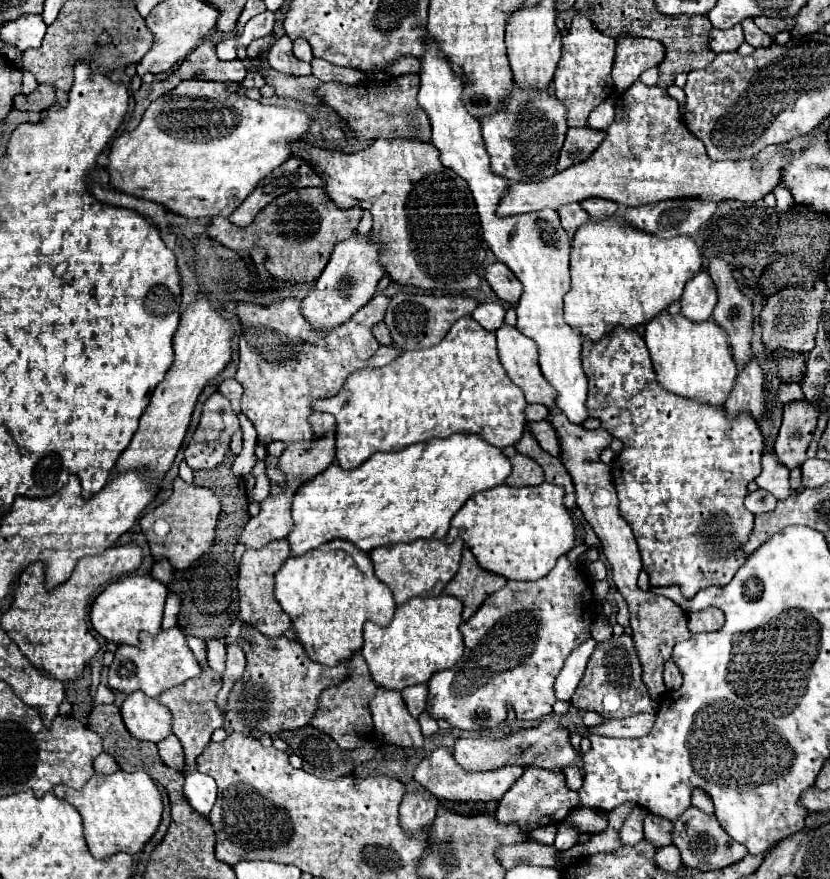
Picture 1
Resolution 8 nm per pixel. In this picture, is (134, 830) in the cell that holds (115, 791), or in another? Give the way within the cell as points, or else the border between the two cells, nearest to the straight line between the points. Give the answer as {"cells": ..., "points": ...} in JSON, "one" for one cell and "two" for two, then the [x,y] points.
{"cells":"one","points":[[130,809]]}

